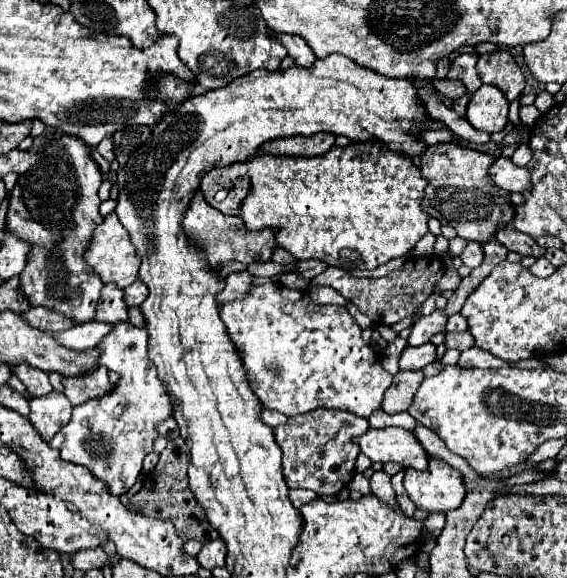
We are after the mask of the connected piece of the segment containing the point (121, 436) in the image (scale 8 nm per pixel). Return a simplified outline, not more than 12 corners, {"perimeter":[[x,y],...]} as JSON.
{"perimeter":[[116,322],[98,364],[120,380],[50,440],[120,496],[172,416],[148,330]]}

